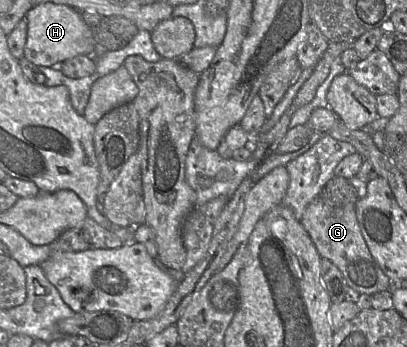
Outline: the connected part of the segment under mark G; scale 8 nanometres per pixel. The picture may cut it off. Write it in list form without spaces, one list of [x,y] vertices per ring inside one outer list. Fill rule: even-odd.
[[[316,197],[306,207],[299,221],[311,237],[321,258],[328,259],[337,266],[349,287],[360,294],[370,296],[390,289],[391,280],[372,257],[362,235],[355,205],[328,205],[320,197]]]

